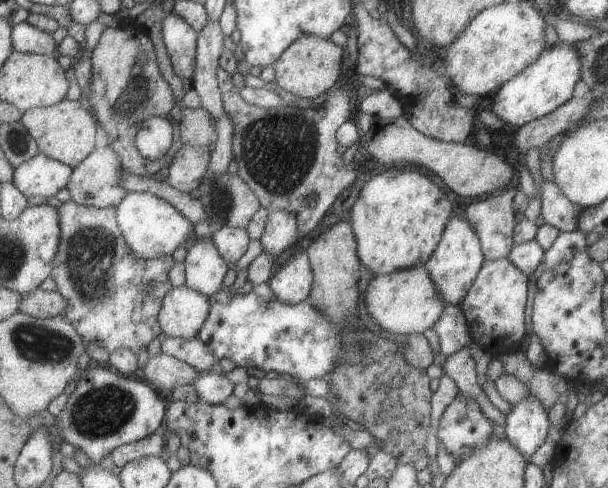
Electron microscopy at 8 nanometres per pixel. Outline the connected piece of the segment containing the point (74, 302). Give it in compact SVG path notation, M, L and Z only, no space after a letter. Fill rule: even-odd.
M69 200L62 204L59 210L62 226L62 243L60 244L60 252L57 253L56 256L56 265L54 266L52 277L57 281L58 291L68 300L64 315L73 323L73 326L77 327L77 330L81 333L86 343L101 343L110 354L120 348L131 349L136 355L139 354L141 349L145 349L146 346L149 346L149 342L151 342L153 338L157 338L157 336L161 334L161 331L163 332L160 323L160 312L163 308L167 293L174 289L170 279L170 273L172 272L172 268L176 265L175 258L173 258L172 255L168 255L167 257L155 257L154 259L145 260L135 255L133 249L128 245L122 228L120 227L117 207L98 209L83 206L73 200Z

